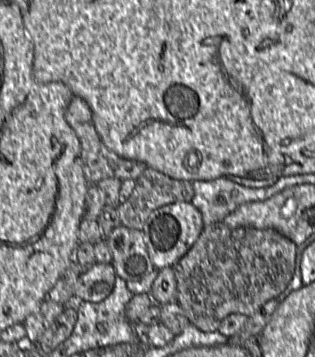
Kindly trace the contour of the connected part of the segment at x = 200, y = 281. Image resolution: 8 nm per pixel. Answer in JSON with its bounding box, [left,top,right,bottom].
[172,221,297,333]

